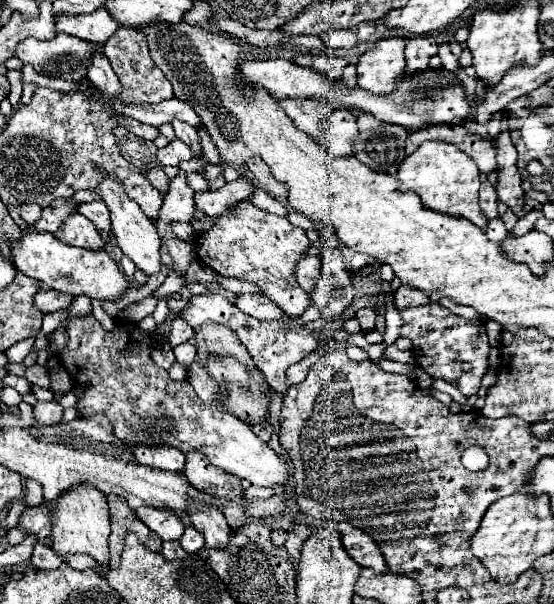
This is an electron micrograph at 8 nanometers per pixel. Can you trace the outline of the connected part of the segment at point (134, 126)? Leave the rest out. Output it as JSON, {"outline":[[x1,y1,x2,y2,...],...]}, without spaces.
{"outline":[[121,118,119,124,125,126,129,132,133,132,135,136,143,138,143,140,155,140,155,138,161,134,157,126,149,126,149,124,143,124,143,122,139,122,139,120,133,120,133,118,125,118,125,120]]}

